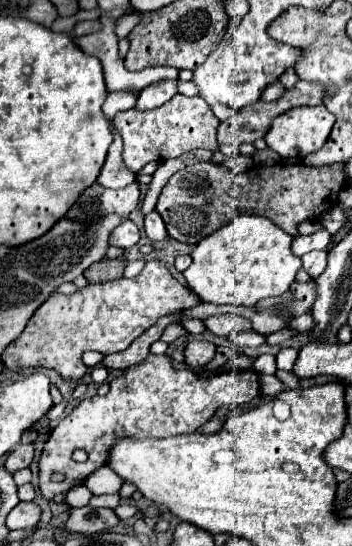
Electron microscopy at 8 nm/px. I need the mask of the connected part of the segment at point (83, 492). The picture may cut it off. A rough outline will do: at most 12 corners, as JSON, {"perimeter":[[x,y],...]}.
{"perimeter":[[85,485],[69,491],[65,503],[70,508],[87,505],[91,491]]}

